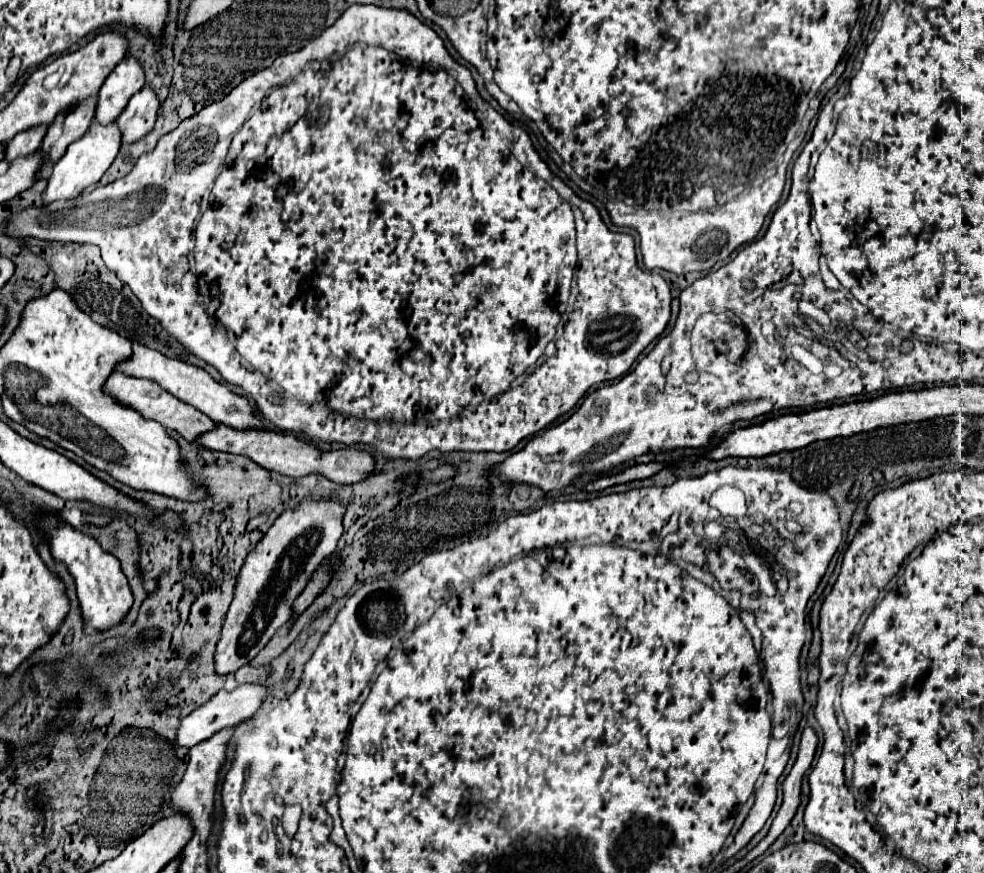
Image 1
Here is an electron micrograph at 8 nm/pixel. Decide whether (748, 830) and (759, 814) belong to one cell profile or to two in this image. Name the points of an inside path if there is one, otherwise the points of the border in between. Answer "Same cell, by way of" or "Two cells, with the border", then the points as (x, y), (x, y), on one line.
Same cell, by way of (756, 823)

